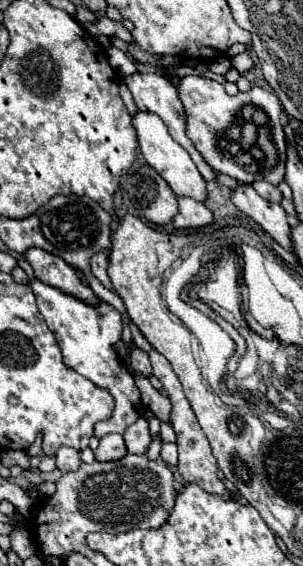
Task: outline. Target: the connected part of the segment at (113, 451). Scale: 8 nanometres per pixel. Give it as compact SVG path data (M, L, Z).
M107 434L99 440L99 448L95 450L95 458L99 462L107 462L107 460L119 460L127 454L125 442L121 434Z

